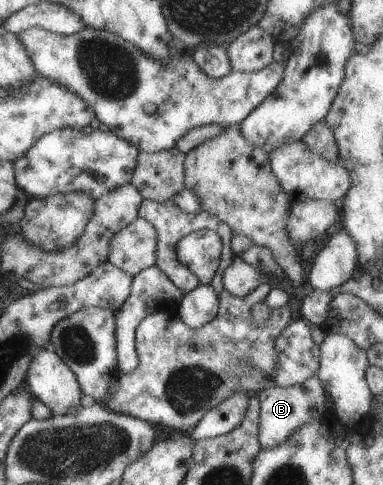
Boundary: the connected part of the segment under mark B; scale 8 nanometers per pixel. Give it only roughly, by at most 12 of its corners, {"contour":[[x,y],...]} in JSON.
{"contour":[[320,379],[262,389],[259,441],[281,445],[329,414]]}

